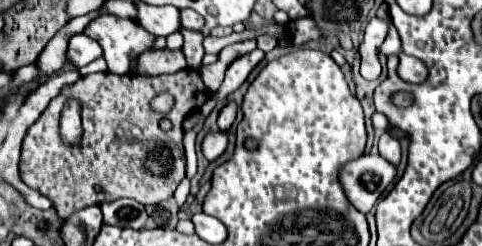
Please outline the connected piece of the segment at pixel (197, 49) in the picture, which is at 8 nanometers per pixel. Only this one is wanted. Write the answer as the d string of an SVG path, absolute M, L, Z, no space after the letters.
M180 27L180 33L184 35L184 55L186 55L186 61L188 61L188 67L190 69L198 69L202 65L202 57L204 57L204 49L202 49L202 33L200 31L190 31L190 29L182 29Z

